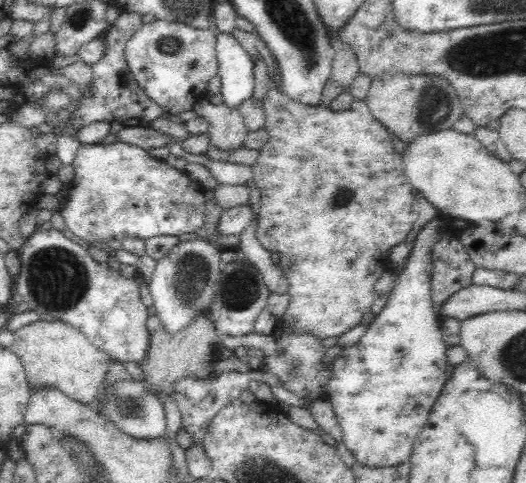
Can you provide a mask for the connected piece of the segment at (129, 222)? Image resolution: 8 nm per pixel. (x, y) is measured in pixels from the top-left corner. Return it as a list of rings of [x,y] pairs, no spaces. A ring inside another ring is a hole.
[[[118,141],[106,145],[82,144],[76,153],[76,157],[71,163],[71,166],[74,169],[74,178],[68,183],[68,193],[66,193],[64,201],[58,208],[58,213],[64,219],[66,230],[70,231],[70,233],[72,233],[72,235],[74,235],[78,241],[86,243],[86,250],[92,252],[94,255],[100,248],[107,250],[106,244],[113,239],[123,242],[127,239],[144,240],[160,235],[172,235],[179,237],[184,234],[195,233],[206,226],[206,212],[208,209],[208,205],[206,205],[206,195],[204,195],[206,189],[200,184],[200,182],[194,181],[194,179],[190,178],[184,169],[178,169],[173,165],[168,164],[168,162],[163,159],[151,157],[148,150],[136,147],[136,145],[130,145]]]

